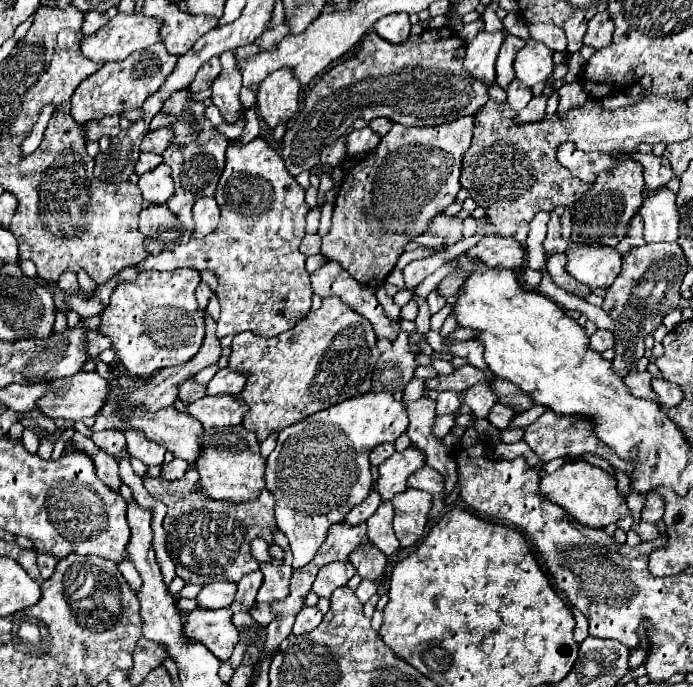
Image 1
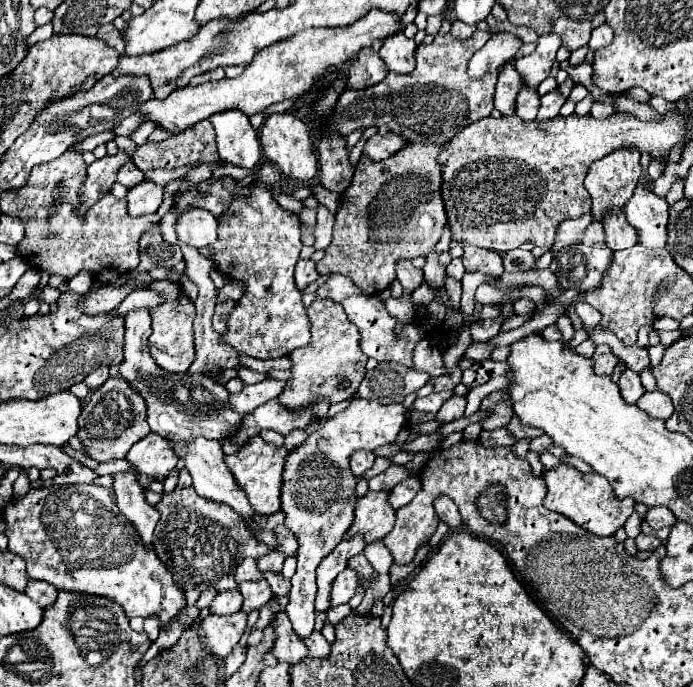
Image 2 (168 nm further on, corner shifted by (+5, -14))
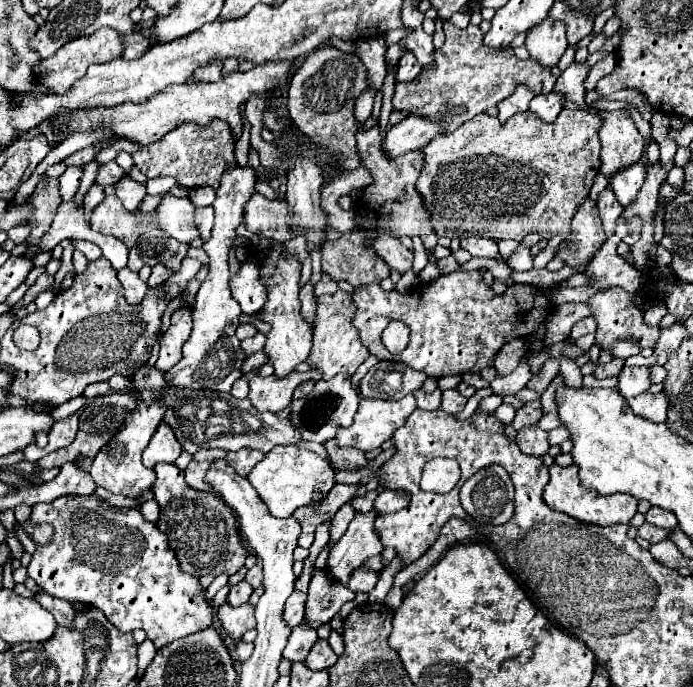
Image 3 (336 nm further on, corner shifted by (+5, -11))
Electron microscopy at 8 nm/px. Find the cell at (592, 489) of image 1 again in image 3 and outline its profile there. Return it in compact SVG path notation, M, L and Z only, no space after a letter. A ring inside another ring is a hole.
M551 465L551 481L547 483L545 491L543 491L543 499L545 503L555 509L561 511L565 515L571 515L579 521L585 523L593 523L593 525L613 525L613 523L629 523L631 517L637 513L637 499L633 495L623 495L623 493L615 493L615 495L599 495L595 491L589 491L585 487L581 487L579 477L577 477L577 467L569 465L569 467L559 467L559 465Z

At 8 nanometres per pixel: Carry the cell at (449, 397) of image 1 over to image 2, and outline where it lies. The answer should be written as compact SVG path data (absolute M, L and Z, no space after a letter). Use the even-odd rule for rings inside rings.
M451 396L447 402L443 402L443 406L439 408L437 412L437 420L439 422L453 422L453 420L459 420L463 416L463 410L465 410L465 398L461 396Z

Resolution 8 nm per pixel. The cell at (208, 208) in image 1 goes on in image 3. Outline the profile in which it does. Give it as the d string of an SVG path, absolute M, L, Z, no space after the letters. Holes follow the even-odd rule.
M167 193L163 195L161 203L155 209L157 225L165 233L169 233L173 239L189 243L191 239L199 237L199 231L193 219L193 211L195 211L195 205L189 199L179 199Z

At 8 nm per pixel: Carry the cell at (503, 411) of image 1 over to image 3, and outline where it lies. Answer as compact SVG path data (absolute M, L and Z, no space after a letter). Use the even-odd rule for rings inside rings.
M555 377L553 383L545 389L543 397L541 397L541 405L543 405L543 417L537 423L539 429L543 431L551 431L555 427L561 427L559 423L559 415L557 415L557 403L555 403L555 387L559 387L559 383L563 383L561 377Z

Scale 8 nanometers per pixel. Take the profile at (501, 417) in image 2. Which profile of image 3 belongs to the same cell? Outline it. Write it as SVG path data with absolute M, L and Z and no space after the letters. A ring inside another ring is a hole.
M533 401L533 403L527 403L523 409L517 411L515 419L513 419L513 429L523 429L523 427L531 427L535 425L543 415L543 409L541 409L541 403L539 401Z

